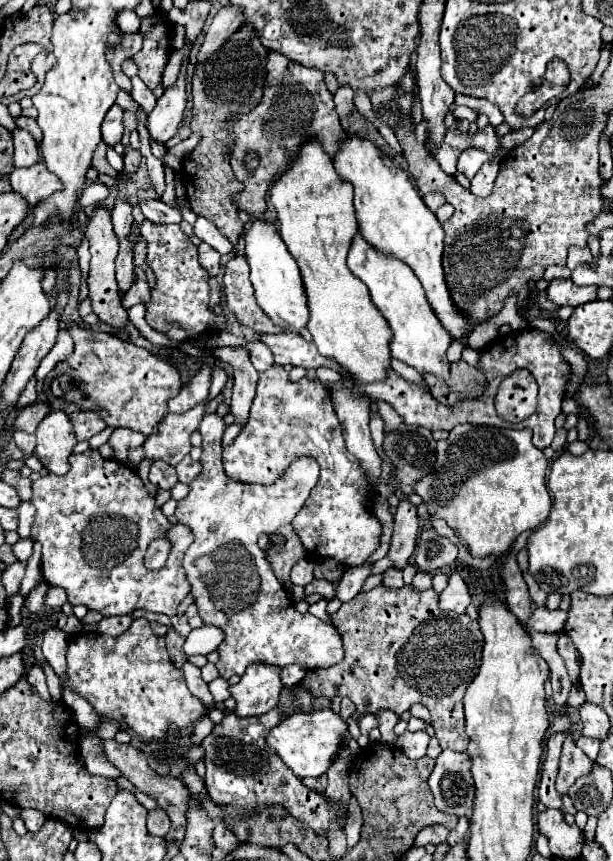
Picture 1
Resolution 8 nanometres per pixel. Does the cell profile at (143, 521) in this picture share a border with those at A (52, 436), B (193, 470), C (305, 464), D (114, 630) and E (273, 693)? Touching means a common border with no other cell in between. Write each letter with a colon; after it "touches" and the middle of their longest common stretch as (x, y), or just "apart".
A: touches (66, 471)
B: apart
C: touches (185, 552)
D: touches (116, 615)
E: apart

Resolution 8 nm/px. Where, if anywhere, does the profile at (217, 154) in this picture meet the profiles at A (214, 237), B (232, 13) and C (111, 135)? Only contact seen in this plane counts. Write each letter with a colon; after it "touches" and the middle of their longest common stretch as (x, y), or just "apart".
A: touches (217, 227)
B: touches (219, 48)
C: apart

